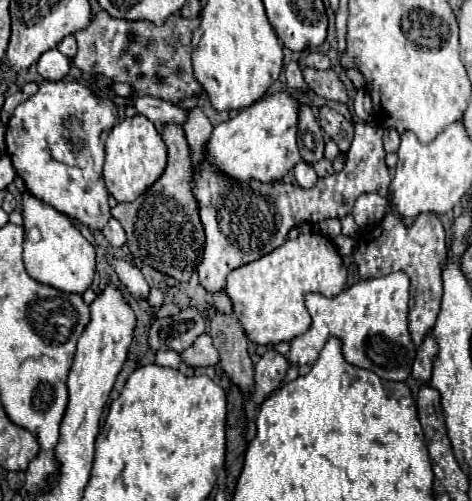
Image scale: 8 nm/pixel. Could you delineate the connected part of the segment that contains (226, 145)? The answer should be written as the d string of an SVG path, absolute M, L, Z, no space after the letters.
M278 92L240 110L234 118L214 126L208 140L208 162L224 176L244 182L276 182L302 162L296 144L298 102L288 92Z

